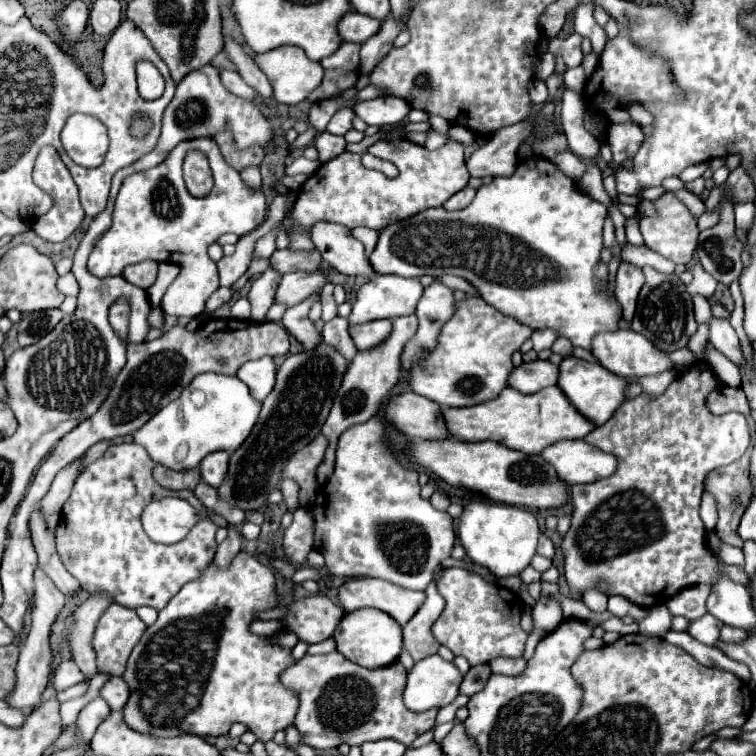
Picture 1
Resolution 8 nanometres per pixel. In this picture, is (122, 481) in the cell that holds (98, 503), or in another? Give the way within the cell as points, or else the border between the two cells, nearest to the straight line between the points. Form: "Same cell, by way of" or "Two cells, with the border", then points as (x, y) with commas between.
Same cell, by way of (107, 492)

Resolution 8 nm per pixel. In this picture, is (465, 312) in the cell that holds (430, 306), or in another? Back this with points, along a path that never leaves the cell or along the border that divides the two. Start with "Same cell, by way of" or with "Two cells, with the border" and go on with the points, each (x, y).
Two cells, with the border (414, 358), (421, 348), (431, 350), (431, 348), (436, 346), (441, 328), (444, 326), (444, 323), (448, 322), (448, 319), (452, 318), (457, 302)

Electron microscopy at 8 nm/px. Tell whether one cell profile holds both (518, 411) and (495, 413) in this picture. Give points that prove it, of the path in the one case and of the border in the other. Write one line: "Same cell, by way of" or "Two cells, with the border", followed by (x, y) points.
Same cell, by way of (506, 409)

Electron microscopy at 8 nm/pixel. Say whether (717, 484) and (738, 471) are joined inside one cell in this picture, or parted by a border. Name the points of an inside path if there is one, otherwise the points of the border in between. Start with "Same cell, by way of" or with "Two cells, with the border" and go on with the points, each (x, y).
Same cell, by way of (731, 489)

